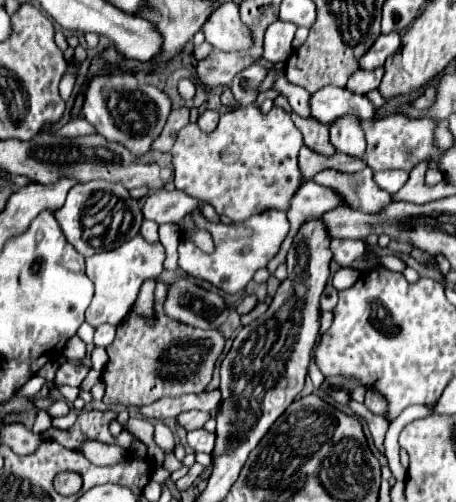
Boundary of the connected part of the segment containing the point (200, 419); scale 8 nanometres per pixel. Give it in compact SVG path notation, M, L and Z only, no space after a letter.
M190 410L190 412L184 412L184 414L178 416L178 424L184 426L188 432L202 428L208 420L210 420L210 414L208 412L200 412L200 410Z

